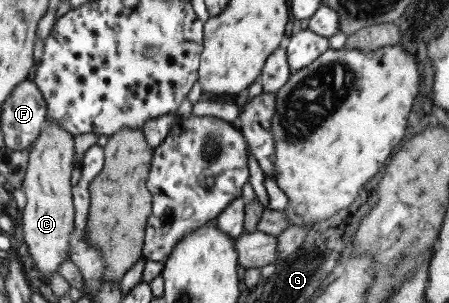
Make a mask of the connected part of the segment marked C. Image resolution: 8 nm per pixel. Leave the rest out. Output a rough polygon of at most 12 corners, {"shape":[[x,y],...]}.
{"shape":[[46,117],[23,177],[24,241],[49,281],[69,257],[74,136]]}

